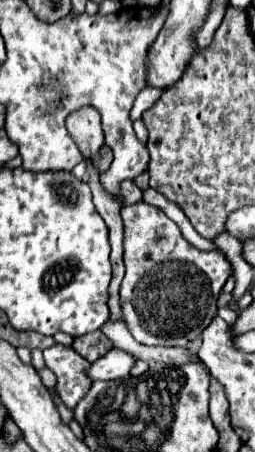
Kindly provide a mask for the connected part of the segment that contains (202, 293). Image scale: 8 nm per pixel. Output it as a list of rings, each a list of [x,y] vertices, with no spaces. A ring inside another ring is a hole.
[[[136,202],[132,206],[124,206],[122,210],[124,222],[124,266],[126,276],[122,280],[122,314],[130,334],[136,342],[146,346],[188,346],[194,338],[198,338],[204,326],[216,316],[216,300],[230,278],[230,262],[222,250],[198,250],[188,240],[184,240],[176,222],[172,222],[160,208],[150,206],[146,202]]]

